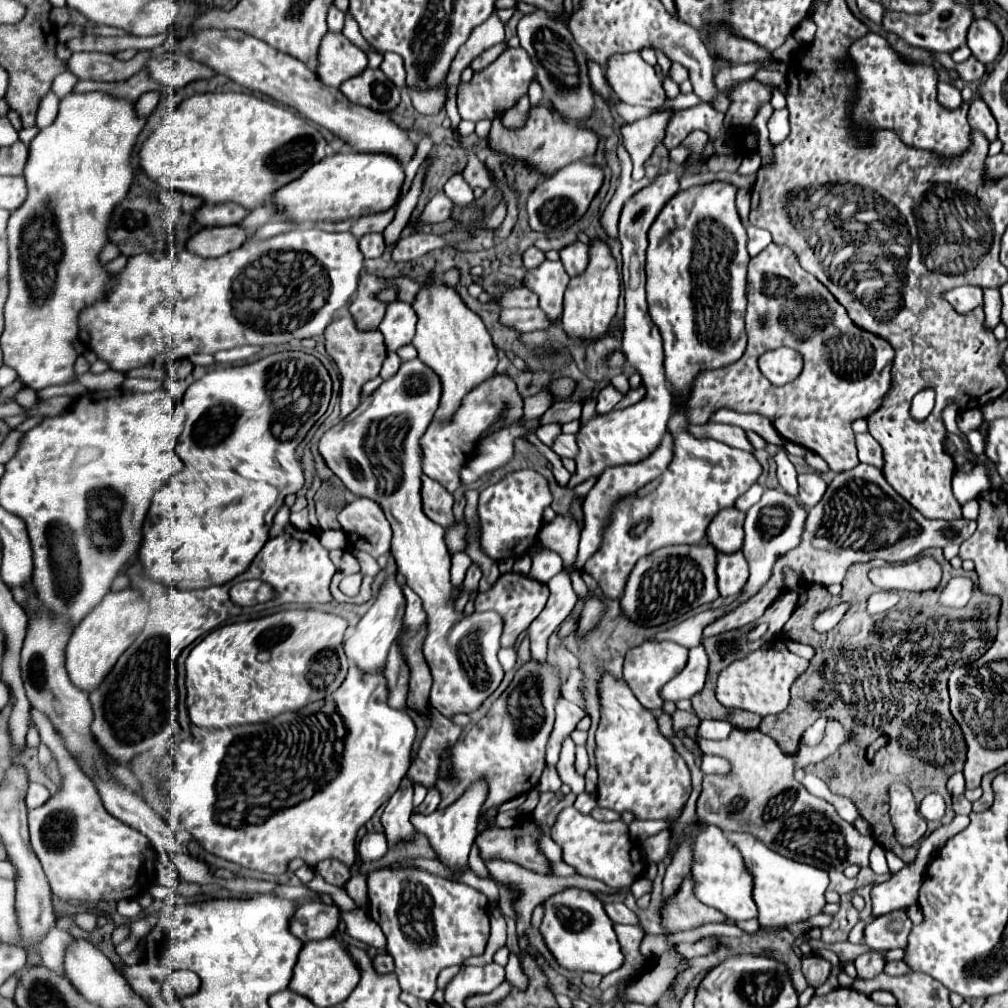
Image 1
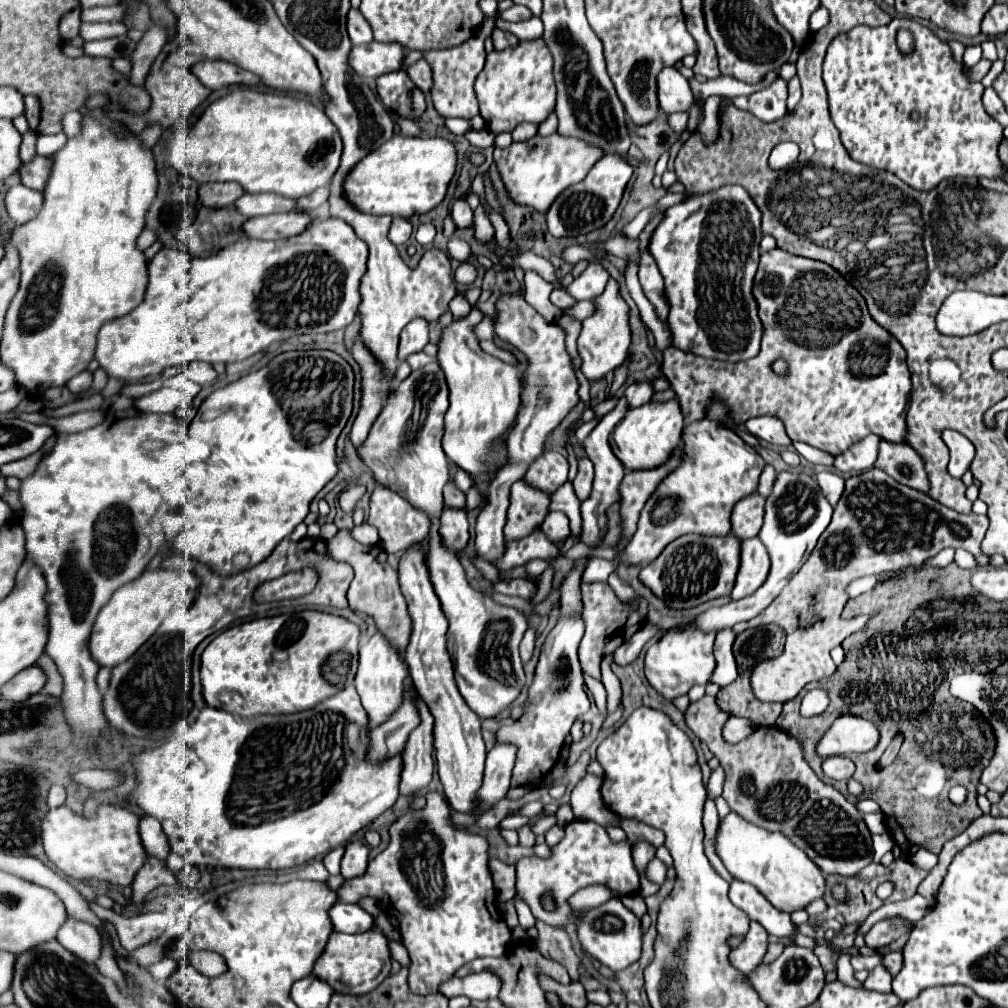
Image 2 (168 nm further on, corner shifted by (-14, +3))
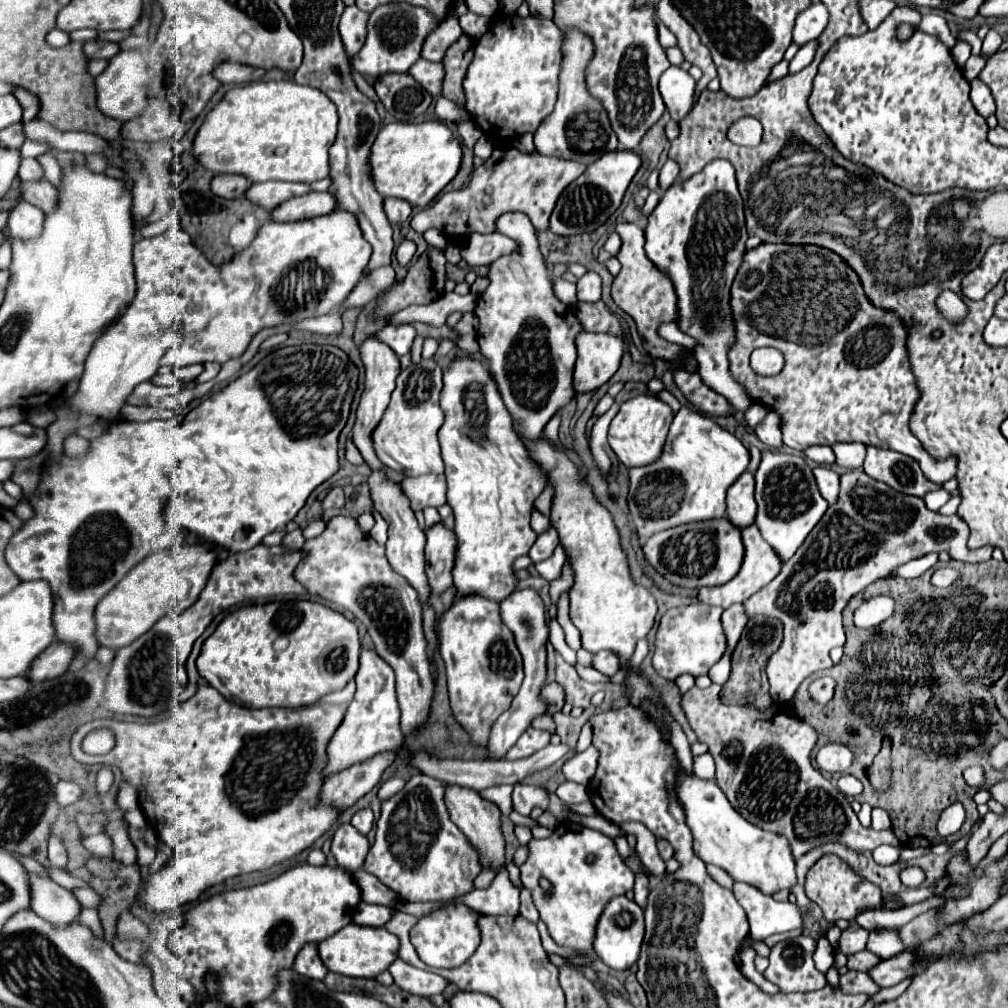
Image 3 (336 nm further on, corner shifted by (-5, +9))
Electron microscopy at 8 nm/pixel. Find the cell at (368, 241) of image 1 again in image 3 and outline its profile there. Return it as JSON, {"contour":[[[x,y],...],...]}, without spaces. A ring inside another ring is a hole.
{"contour":[[[384,198],[384,210],[390,222],[394,224],[404,224],[412,216],[412,206],[406,200],[400,198]]]}

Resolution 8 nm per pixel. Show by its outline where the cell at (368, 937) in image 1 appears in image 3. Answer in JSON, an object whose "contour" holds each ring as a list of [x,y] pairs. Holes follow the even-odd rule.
{"contour":[[[396,960],[388,970],[390,970],[396,986],[400,986],[402,990],[406,990],[410,994],[418,994],[418,996],[442,994],[444,986],[448,984],[442,976],[414,968],[414,966],[406,964],[404,960]]]}

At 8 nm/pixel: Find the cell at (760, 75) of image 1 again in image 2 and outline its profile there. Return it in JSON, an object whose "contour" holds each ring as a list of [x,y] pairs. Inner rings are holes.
{"contour":[[[767,72],[763,76],[763,82],[757,82],[757,84],[745,84],[745,82],[733,80],[729,76],[708,79],[704,83],[695,79],[695,82],[689,82],[689,84],[695,97],[706,100],[711,95],[727,96],[727,98],[749,96],[753,92],[759,92],[759,90],[771,86],[777,78],[779,78],[779,72]]]}

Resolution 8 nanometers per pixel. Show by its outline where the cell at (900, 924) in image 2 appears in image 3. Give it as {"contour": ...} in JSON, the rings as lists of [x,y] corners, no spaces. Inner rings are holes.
{"contour":[[[850,922],[846,930],[842,930],[840,938],[838,938],[838,946],[836,952],[838,954],[856,954],[860,950],[864,950],[864,942],[868,940],[868,932],[864,928],[860,928],[856,922]]]}

